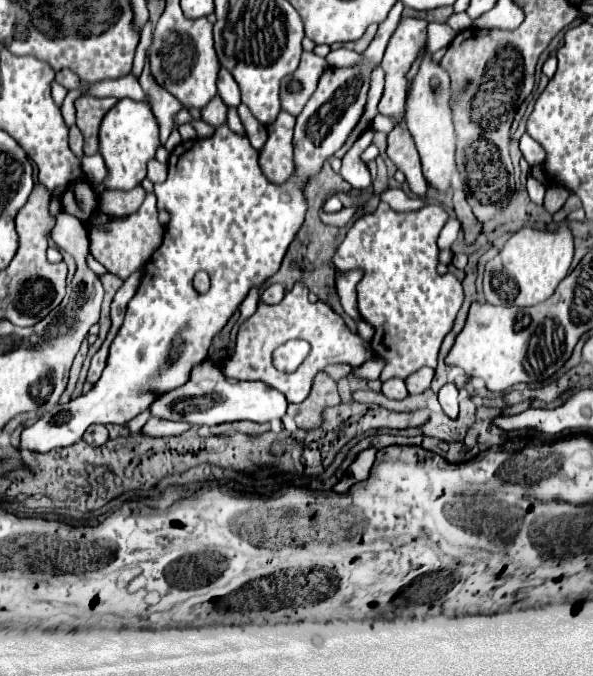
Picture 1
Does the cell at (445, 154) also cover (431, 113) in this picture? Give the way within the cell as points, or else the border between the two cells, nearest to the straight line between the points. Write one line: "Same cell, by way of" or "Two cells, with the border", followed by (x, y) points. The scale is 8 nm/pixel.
Same cell, by way of (434, 135)

